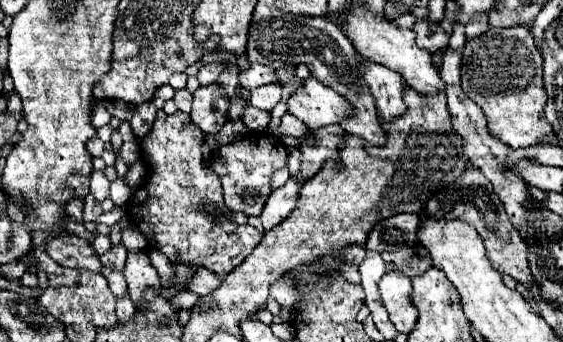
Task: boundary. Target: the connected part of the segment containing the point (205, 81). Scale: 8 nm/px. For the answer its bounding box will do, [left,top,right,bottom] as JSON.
[197,64,219,86]

